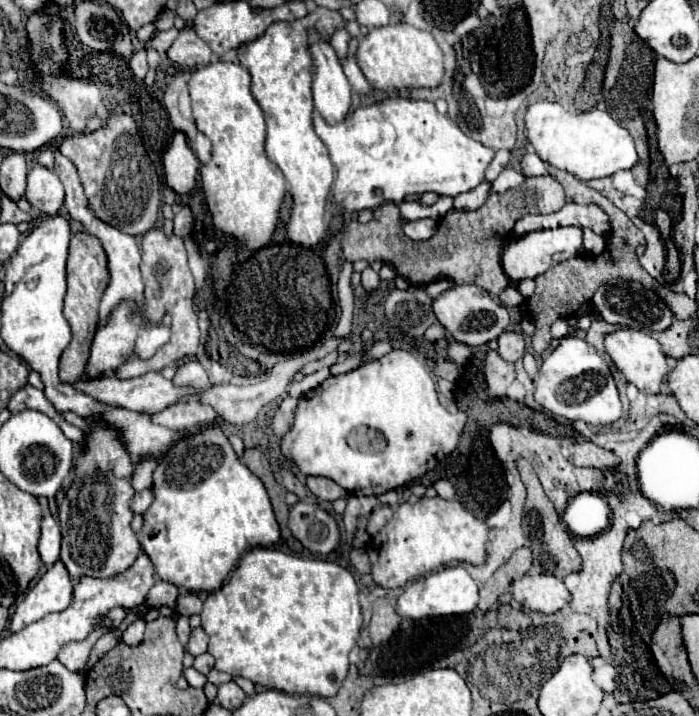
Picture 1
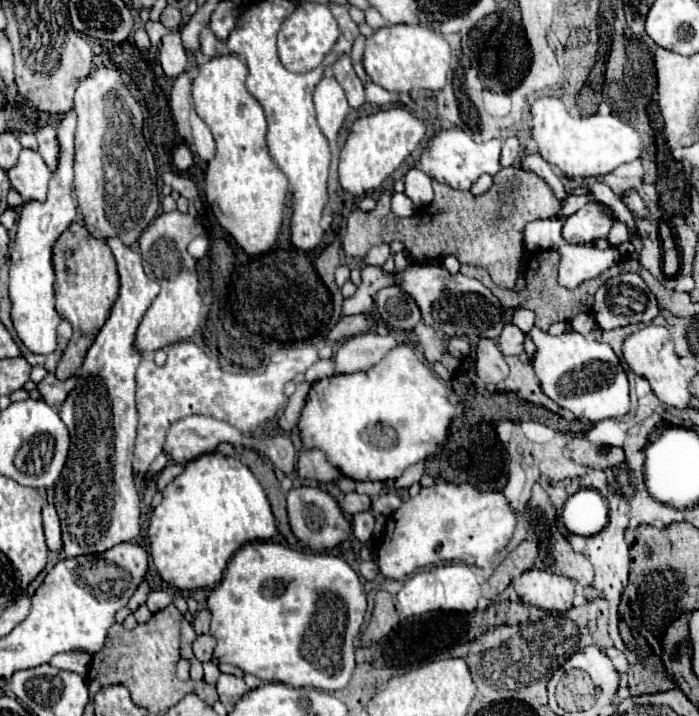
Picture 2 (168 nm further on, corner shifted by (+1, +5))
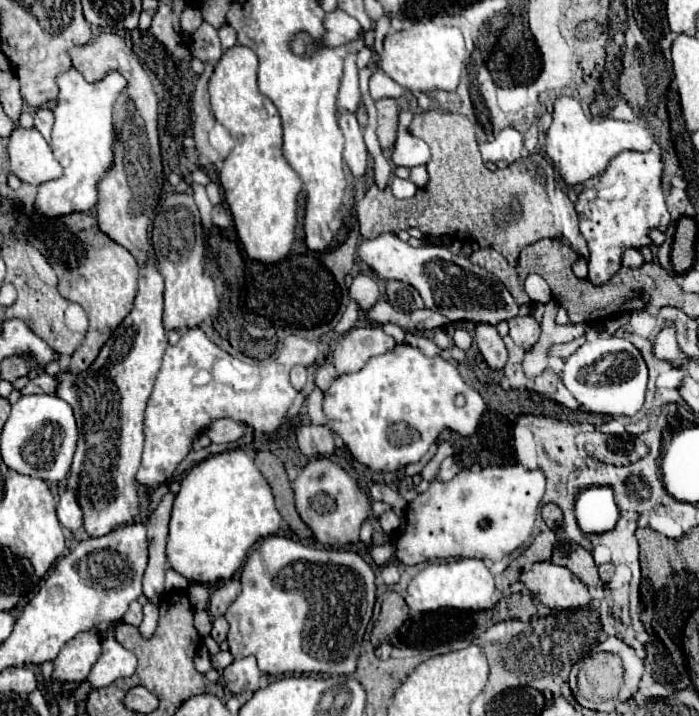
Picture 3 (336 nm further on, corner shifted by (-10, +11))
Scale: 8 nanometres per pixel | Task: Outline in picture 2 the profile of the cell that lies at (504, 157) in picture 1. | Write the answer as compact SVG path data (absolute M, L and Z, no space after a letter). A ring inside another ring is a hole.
M516 136L508 138L502 146L502 156L500 156L500 164L502 166L512 166L516 162L516 158L520 156L520 142Z

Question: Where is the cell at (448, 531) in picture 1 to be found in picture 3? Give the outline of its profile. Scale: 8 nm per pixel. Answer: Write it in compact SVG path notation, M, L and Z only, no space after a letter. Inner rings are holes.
M519 464L471 468L449 482L435 480L427 492L409 502L405 526L395 538L395 558L405 566L415 566L435 558L465 556L493 566L531 536L543 492L543 472L525 470Z

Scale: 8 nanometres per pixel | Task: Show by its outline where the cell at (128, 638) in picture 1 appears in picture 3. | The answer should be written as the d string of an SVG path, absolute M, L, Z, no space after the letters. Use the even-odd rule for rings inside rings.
M133 602L129 606L129 612L123 616L123 622L131 624L131 626L139 626L143 620L143 612L141 612L141 604L139 602Z

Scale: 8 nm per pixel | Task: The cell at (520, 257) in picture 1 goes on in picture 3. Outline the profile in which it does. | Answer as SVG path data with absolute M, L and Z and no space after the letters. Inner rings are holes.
M621 152L607 166L593 188L579 194L577 214L583 238L589 244L589 274L593 284L607 282L621 268L621 250L651 244L647 232L651 228L665 230L669 212L661 192L663 162L655 152Z

